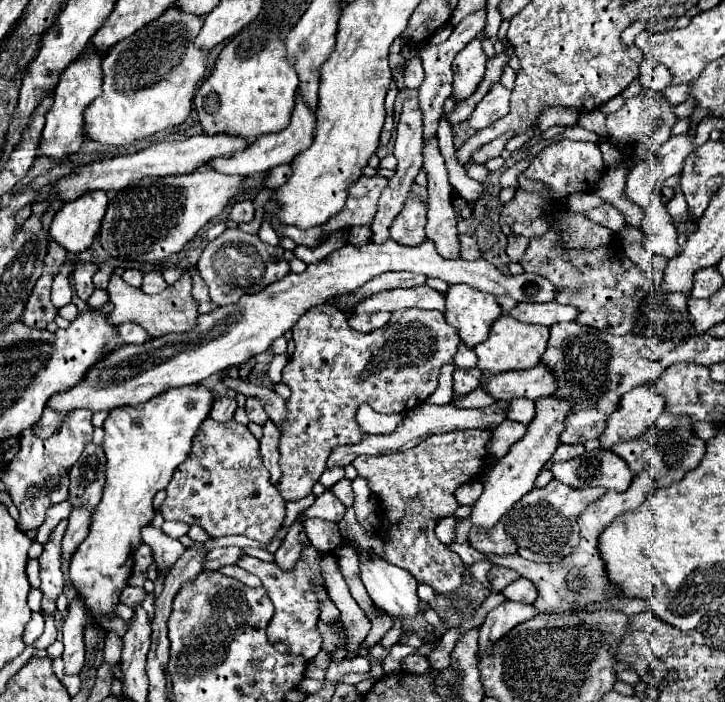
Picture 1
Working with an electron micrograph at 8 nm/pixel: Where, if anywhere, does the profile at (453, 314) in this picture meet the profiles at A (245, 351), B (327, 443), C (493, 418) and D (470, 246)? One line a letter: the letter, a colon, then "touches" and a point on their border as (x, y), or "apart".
A: touches (473, 288)
B: touches (452, 327)
C: apart
D: apart

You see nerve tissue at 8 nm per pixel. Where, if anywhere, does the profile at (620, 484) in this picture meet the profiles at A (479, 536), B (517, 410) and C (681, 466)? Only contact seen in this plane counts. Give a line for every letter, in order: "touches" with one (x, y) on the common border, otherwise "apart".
A: touches (579, 487)
B: apart
C: touches (623, 460)

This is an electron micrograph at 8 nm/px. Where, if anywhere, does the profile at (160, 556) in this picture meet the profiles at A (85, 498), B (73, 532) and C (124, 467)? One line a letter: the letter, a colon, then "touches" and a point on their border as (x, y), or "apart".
A: apart
B: apart
C: touches (141, 529)

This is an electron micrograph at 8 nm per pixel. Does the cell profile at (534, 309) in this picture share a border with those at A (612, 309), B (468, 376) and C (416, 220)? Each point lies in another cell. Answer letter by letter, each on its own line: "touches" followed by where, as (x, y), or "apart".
A: touches (568, 304)
B: apart
C: apart

